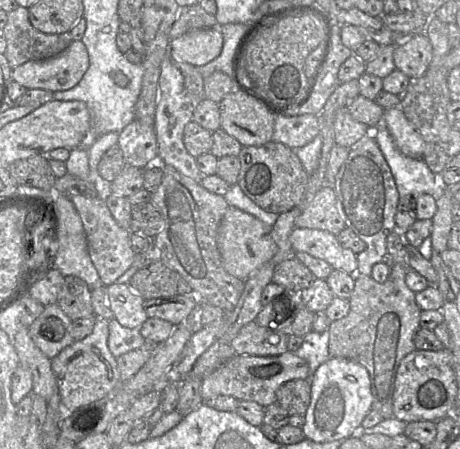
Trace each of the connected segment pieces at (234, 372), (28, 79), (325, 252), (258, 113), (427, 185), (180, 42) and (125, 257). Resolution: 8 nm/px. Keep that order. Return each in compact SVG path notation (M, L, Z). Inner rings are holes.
M290 351L278 356L235 355L201 380L200 394L203 400L230 396L266 407L277 402L276 391L282 384L292 380L310 379L312 373L308 363Z
M82 41L73 42L61 53L43 60L30 60L12 68L11 78L27 89L65 91L76 86L89 68L89 55Z
M295 228L290 234L294 253L304 252L326 261L333 270L341 270L350 275L358 273L357 255L343 248L337 236L324 230Z
M238 90L219 102L221 129L243 147L272 142L276 116L251 96Z
M384 124L371 128L375 138L395 179L400 196L411 194L429 194L438 199L442 184L438 175L434 174L423 159L413 159L403 155Z
M219 27L195 29L170 40L171 54L179 61L204 66L222 51L223 36Z
M70 196L84 227L88 252L103 285L114 284L133 264L135 253L131 248L129 230L120 227L102 198Z

